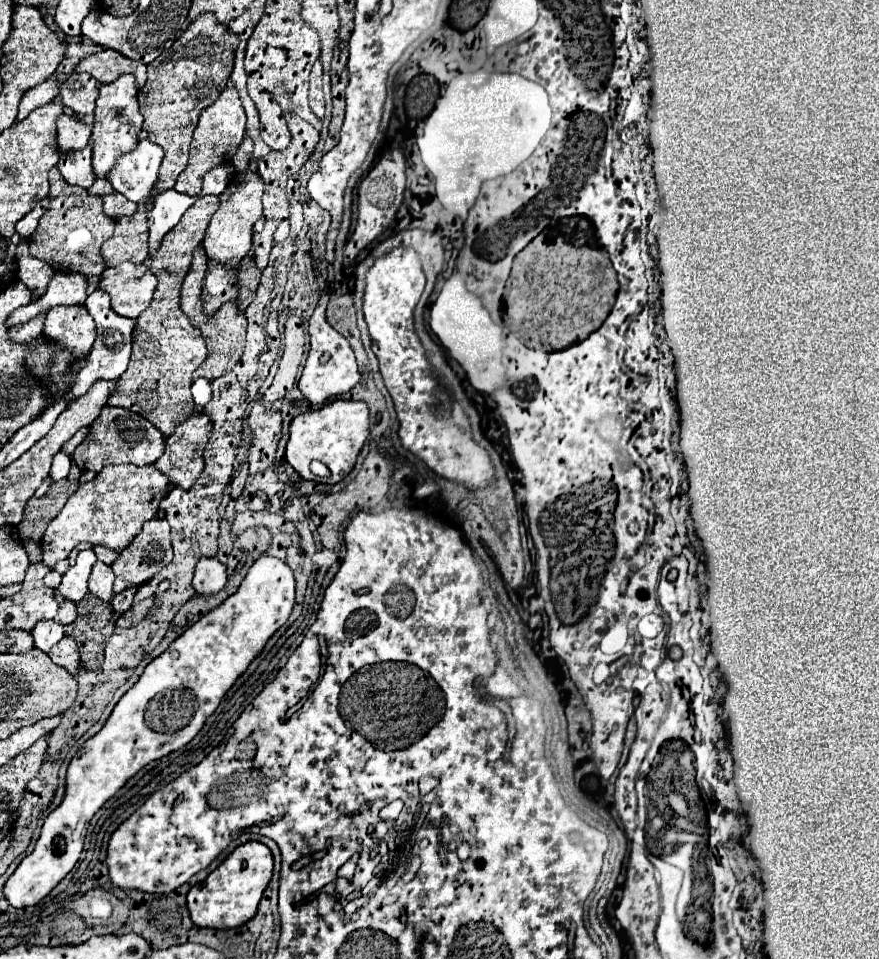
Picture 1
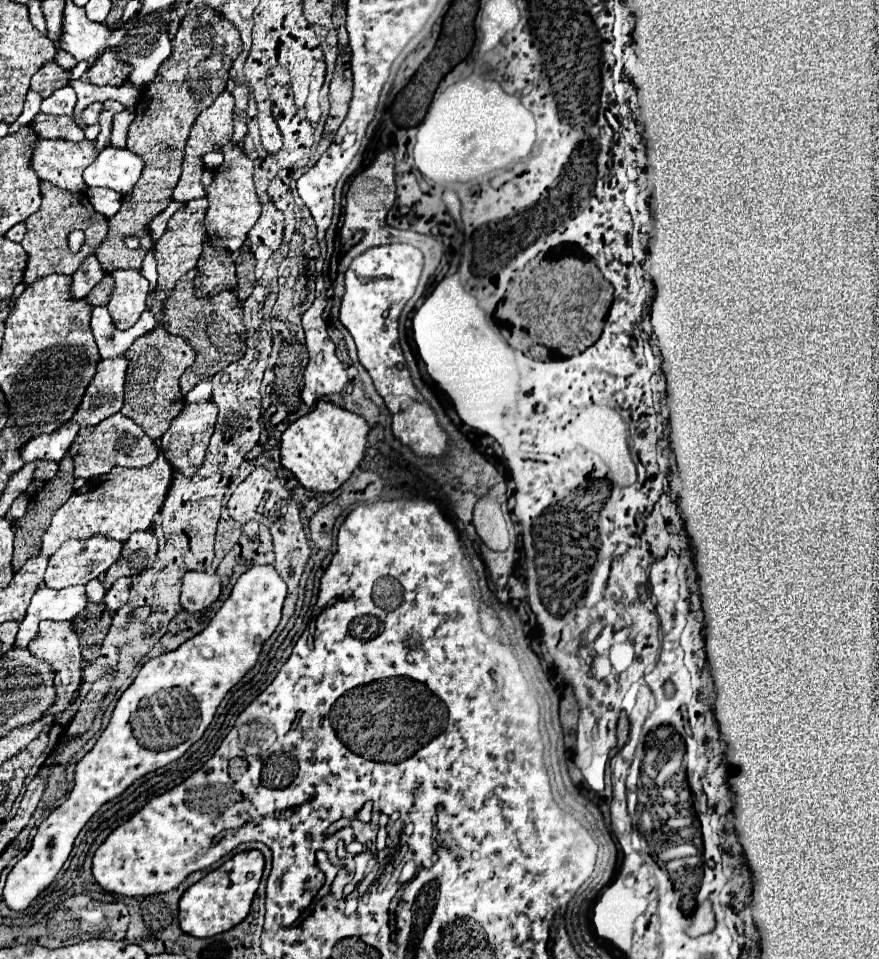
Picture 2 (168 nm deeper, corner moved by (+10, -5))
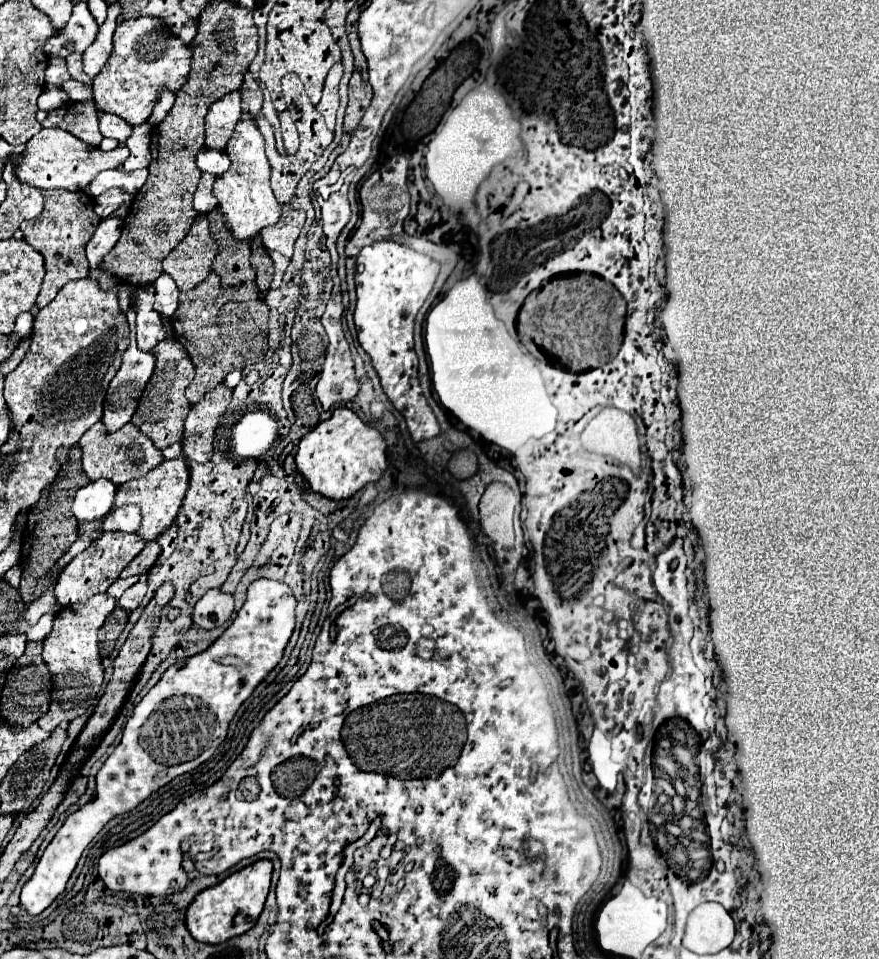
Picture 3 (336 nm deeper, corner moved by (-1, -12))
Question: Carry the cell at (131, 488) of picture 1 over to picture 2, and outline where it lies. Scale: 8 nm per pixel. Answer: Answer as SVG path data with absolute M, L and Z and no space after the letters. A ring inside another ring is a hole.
M160 454L152 464L144 468L112 468L104 476L90 478L84 488L74 490L74 494L56 510L52 516L50 528L42 538L42 556L52 556L66 540L86 540L96 534L104 534L118 542L126 542L128 536L136 530L148 530L152 526L154 514L164 504L168 486L172 482L172 468L166 458Z

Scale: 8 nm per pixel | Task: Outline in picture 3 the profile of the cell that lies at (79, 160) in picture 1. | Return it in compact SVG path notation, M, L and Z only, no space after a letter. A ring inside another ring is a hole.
M41 129L37 135L27 141L25 151L21 153L21 161L13 167L13 173L23 179L23 183L37 189L67 189L79 191L85 189L93 177L105 169L115 169L129 157L129 147L119 145L113 151L101 151L99 147L91 147L77 139L75 135L63 129Z

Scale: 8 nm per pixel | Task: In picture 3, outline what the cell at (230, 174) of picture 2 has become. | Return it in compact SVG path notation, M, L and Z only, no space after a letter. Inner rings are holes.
M243 113L233 137L227 143L225 149L231 157L231 167L227 173L219 175L215 179L215 197L219 201L221 211L227 217L227 227L231 227L233 235L237 239L251 239L255 237L263 227L275 225L281 217L281 205L275 199L271 191L271 165L265 155L265 139L259 127L255 125L255 119L251 113Z

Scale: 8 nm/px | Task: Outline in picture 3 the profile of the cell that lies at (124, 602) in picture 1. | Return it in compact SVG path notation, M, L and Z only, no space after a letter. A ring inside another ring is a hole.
M141 579L141 581L137 581L133 587L129 587L129 589L123 593L123 597L119 599L119 605L121 605L123 609L127 609L127 611L133 611L133 609L139 607L141 599L145 597L145 593L147 593L147 581Z

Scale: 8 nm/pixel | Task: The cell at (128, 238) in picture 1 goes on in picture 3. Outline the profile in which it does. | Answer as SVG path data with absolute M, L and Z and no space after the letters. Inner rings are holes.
M227 1L209 3L199 15L199 31L197 31L195 39L191 41L191 49L193 49L195 69L191 69L187 85L183 85L179 89L175 105L169 111L169 115L165 117L165 121L161 125L157 125L157 129L153 131L153 139L151 139L153 161L149 165L147 183L141 187L139 195L133 199L133 203L129 207L127 217L123 219L123 231L121 231L117 245L113 247L113 251L109 255L103 257L105 261L101 263L103 271L115 275L121 283L129 283L135 287L155 283L155 279L163 273L161 261L169 255L171 249L175 249L175 245L181 243L181 239L191 229L195 217L199 215L193 209L193 193L195 193L197 183L201 179L201 171L195 165L195 157L201 151L203 141L205 141L203 119L205 119L207 109L213 101L217 101L223 95L241 87L243 75L249 69L253 57L257 55L257 27L253 23L253 13L247 7L241 7L237 3L227 3Z

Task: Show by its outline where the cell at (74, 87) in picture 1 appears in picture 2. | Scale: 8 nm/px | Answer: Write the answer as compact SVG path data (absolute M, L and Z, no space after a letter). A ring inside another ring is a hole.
M94 102L94 104L90 104L90 106L86 106L84 110L82 110L82 120L84 120L84 124L96 124L98 122L98 112L100 112L100 108L102 108L102 104L100 102Z

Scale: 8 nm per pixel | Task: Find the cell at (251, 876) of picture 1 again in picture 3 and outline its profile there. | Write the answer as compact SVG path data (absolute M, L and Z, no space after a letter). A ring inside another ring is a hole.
M261 859L253 865L247 865L239 871L235 871L233 875L229 875L227 879L223 879L221 883L217 883L215 887L209 887L201 893L197 893L197 897L193 899L193 903L187 909L187 929L193 935L193 939L201 941L201 943L223 943L231 937L243 935L247 933L259 919L267 893L269 893L269 883L271 883L271 861Z

